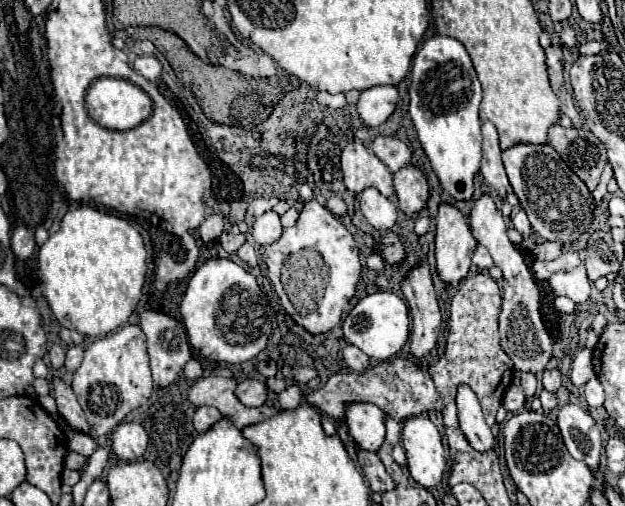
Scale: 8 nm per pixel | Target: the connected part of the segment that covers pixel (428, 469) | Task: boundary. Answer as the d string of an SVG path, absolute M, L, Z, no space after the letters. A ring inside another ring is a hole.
M425 415L407 419L403 423L401 443L407 451L411 477L425 489L441 485L447 460L441 445L441 433L431 419Z

